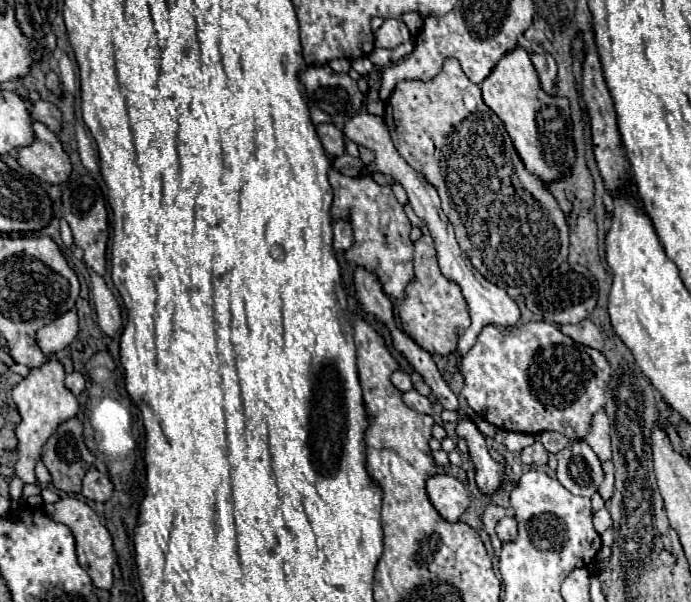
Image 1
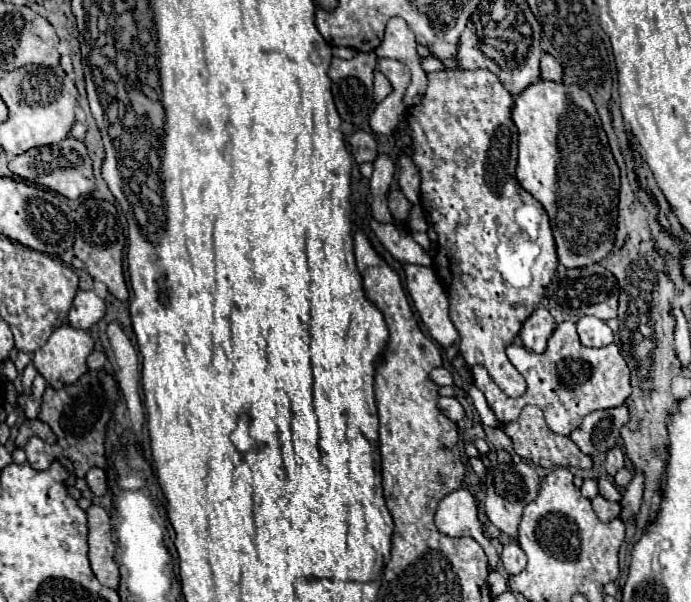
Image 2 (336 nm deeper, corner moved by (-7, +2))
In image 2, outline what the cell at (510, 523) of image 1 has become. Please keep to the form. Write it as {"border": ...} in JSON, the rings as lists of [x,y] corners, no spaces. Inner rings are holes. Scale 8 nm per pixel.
{"border":[[[516,542],[506,544],[500,558],[502,558],[502,564],[508,574],[518,574],[526,566],[526,554],[522,552],[520,544],[516,544]]]}

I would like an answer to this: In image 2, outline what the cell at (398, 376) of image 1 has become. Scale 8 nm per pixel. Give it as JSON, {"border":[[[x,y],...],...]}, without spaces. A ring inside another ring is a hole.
{"border":[[[434,368],[430,372],[430,380],[434,380],[434,384],[438,384],[438,386],[450,386],[452,384],[452,374],[446,368]]]}

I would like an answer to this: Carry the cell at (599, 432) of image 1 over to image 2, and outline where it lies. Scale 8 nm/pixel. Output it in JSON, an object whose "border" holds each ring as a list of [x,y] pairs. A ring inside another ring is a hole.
{"border":[[[614,446],[606,452],[606,462],[604,462],[606,470],[610,476],[614,476],[622,466],[624,466],[624,452],[620,446]]]}

